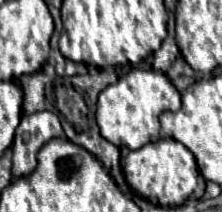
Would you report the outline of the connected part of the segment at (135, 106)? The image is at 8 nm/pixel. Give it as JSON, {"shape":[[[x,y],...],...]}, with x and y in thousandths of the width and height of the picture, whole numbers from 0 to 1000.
{"shape":[[[595,330],[523,396],[495,396],[450,434],[432,566],[450,632],[486,670],[505,670],[514,689],[577,689],[586,708],[622,708],[721,651],[721,528],[793,528],[811,500],[811,434],[748,368],[748,349],[712,330]]]}

